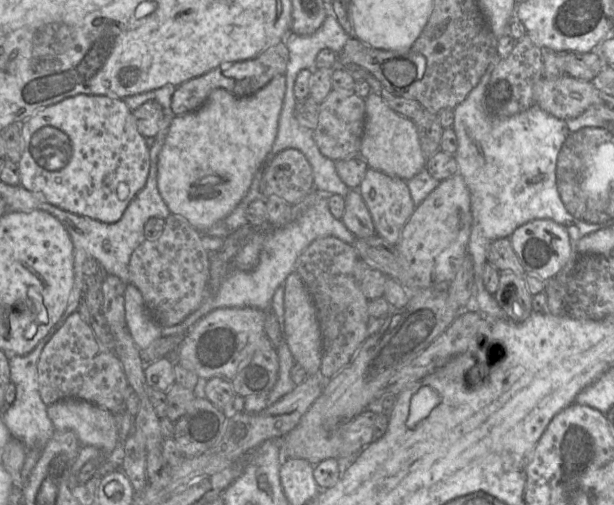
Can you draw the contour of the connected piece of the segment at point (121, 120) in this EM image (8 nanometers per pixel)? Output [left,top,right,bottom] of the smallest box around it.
[17,94,150,223]

